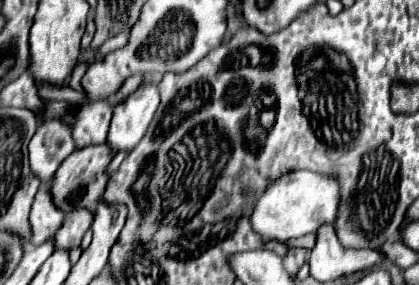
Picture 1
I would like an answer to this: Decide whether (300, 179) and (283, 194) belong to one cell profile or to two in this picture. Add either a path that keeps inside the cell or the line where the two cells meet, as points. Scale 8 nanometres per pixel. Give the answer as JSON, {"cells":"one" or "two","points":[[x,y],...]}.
{"cells":"one","points":[[295,194]]}

